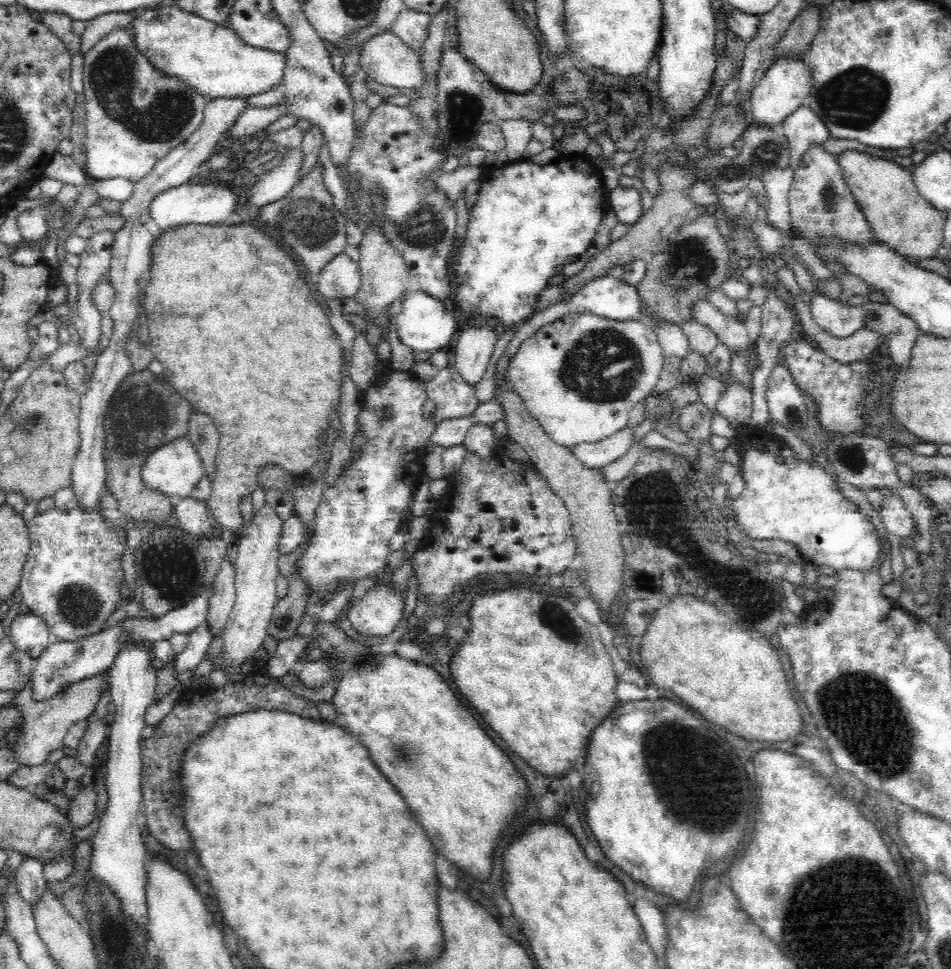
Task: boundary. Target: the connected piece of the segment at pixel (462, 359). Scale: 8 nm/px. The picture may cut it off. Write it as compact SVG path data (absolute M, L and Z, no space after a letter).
M488 321L468 326L460 333L454 367L468 384L474 386L484 376L497 338L495 325L488 324Z

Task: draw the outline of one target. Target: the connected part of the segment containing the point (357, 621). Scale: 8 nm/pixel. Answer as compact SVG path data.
M382 580L349 610L347 620L358 635L366 642L373 643L394 632L402 618L402 608L402 599L394 591L391 582Z

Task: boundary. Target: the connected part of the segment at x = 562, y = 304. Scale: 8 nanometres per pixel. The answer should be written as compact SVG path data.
M610 274L593 279L592 282L585 284L577 291L571 299L557 301L557 303L549 305L546 309L540 311L540 314L536 314L535 317L529 318L528 322L516 332L515 337L508 344L505 353L497 362L497 372L507 372L510 360L512 360L512 357L516 354L516 351L524 339L528 336L532 336L540 326L544 326L544 324L548 324L548 322L552 322L552 320L558 320L558 318L562 318L564 314L592 313L596 314L598 317L606 317L610 320L640 321L644 320L644 309L642 308L643 304L641 303L641 298L636 285L628 284L627 282L624 282L623 279L614 278Z

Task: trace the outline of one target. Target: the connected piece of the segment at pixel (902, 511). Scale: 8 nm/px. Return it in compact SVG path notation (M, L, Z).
M886 496L882 510L879 511L881 520L890 534L910 539L910 534L916 529L912 514L905 508L904 502L897 496Z

